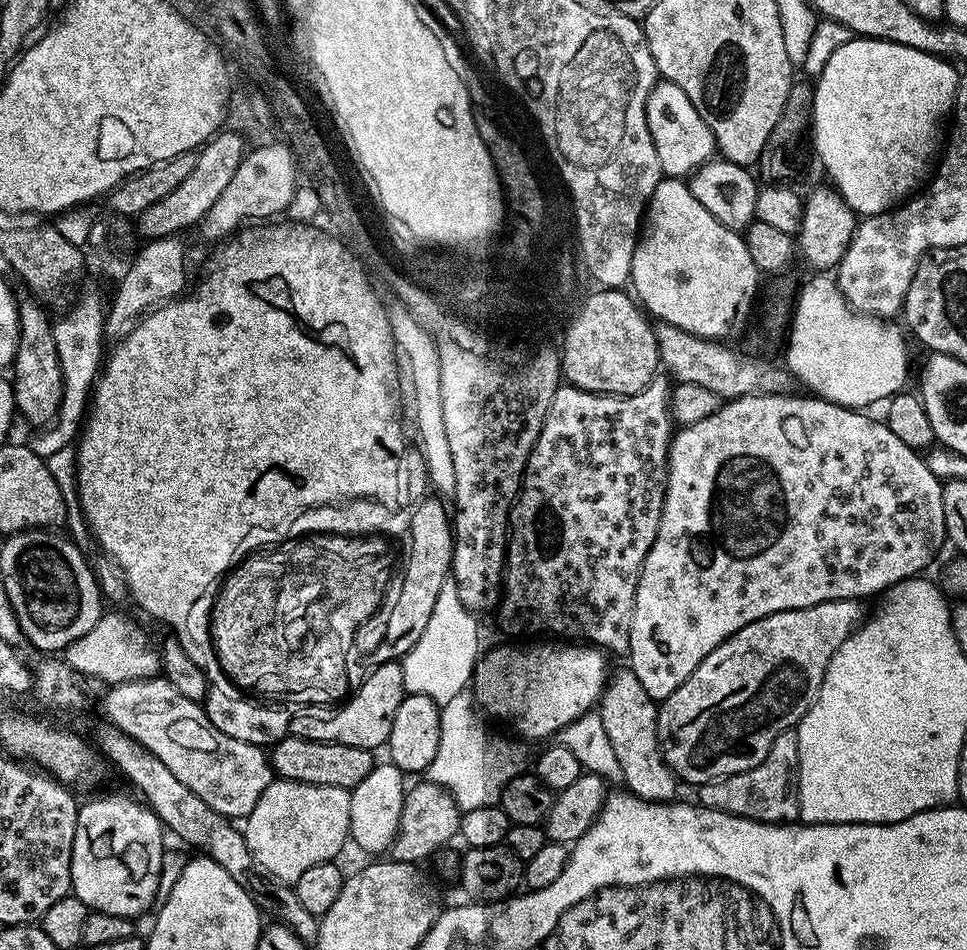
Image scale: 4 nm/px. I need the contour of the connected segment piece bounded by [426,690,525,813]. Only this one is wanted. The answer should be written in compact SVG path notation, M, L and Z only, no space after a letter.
M468 690L454 694L450 702L443 704L440 710L438 746L426 773L431 783L437 784L451 796L461 813L491 804L499 805L505 786L525 771L523 750L488 732L487 726L476 717L475 707L477 705L473 693Z

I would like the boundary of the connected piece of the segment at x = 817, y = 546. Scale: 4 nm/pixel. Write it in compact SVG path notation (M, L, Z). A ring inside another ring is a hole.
M758 394L757 396L742 396L737 400L729 400L721 403L714 414L710 414L701 421L693 424L685 424L673 435L672 445L668 448L668 481L664 483L664 505L662 506L662 516L658 522L658 532L654 538L654 542L650 546L650 550L644 559L644 565L640 571L640 575L636 578L636 597L634 598L634 614L630 622L630 634L628 635L628 647L626 656L629 656L630 667L632 672L638 678L638 682L642 682L642 687L646 690L646 694L650 694L650 698L657 702L664 700L670 694L674 694L674 690L678 690L678 686L682 686L682 682L686 682L686 678L690 678L690 674L694 674L694 670L698 670L698 666L702 662L702 658L706 658L706 654L710 654L710 650L714 650L722 642L726 642L726 638L730 638L738 630L742 630L742 626L750 626L750 622L758 622L762 618L766 618L775 612L785 612L786 610L798 610L806 606L818 606L818 602L834 602L835 600L859 600L863 601L864 596L872 596L875 592L879 594L887 593L889 588L893 588L895 584L899 584L902 580L910 580L921 575L920 572L932 560L936 548L940 548L946 544L946 523L942 512L942 492L943 483L936 475L928 469L927 459L917 449L906 446L906 442L900 441L894 434L894 430L888 428L887 423L883 419L875 420L869 413L864 410L854 408L844 408L841 404L835 404L829 400L825 400L815 394L803 394L804 396L796 396L797 394Z

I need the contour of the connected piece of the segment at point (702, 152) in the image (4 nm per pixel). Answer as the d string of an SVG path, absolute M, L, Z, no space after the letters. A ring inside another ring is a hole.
M661 79L648 95L646 118L650 126L650 138L654 138L654 150L658 150L661 173L668 178L688 178L707 160L717 155L716 139L702 122L702 114L694 110L692 100L686 98L686 90L674 86L669 80Z

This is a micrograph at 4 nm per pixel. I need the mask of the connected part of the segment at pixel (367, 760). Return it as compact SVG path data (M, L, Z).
M287 735L278 743L271 745L270 763L272 771L282 780L301 780L318 786L338 786L349 790L356 788L366 774L376 767L373 749L362 746L342 746L334 742L314 742Z

